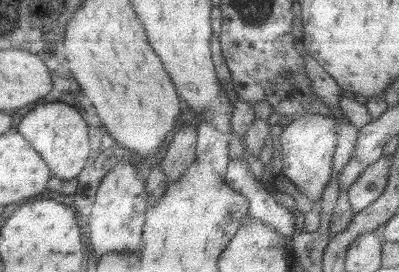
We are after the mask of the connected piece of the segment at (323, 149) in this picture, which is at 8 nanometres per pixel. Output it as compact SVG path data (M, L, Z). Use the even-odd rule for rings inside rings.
M307 113L298 119L291 120L281 130L278 141L281 145L280 173L287 177L299 192L313 202L311 209L304 214L303 231L315 231L320 222L319 196L331 178L331 160L336 143L335 120L318 115L318 113L314 113L314 115Z

